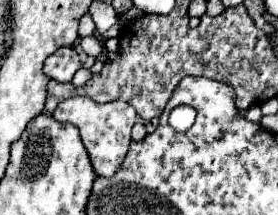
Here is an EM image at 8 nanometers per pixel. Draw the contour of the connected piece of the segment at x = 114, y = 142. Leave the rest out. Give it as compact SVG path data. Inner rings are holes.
M70 97L62 103L58 103L52 117L60 123L72 123L80 129L80 137L82 137L82 141L84 141L84 145L90 153L94 171L100 177L110 177L120 169L120 165L122 165L122 161L128 153L128 147L132 143L130 131L132 131L134 123L138 121L138 115L136 115L134 107L130 107L124 101L96 103L96 101L84 99L84 97Z

